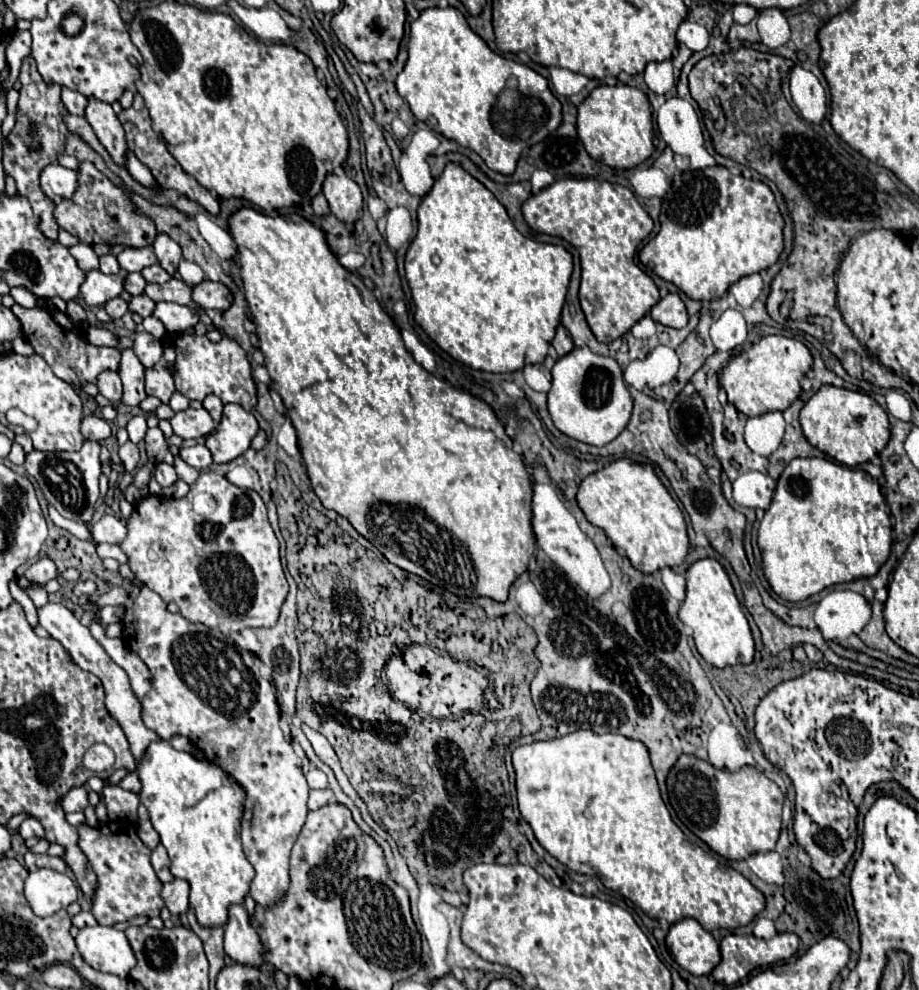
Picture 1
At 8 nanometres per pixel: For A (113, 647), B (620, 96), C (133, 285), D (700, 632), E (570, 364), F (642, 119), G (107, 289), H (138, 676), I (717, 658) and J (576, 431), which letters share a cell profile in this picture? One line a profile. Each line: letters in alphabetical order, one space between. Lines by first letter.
A H
B F
C
D I
E J
G

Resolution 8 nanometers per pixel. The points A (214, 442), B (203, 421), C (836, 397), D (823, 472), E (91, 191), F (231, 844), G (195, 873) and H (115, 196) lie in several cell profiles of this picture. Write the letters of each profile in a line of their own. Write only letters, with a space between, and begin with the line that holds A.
A
B
C
D
E H
F G

